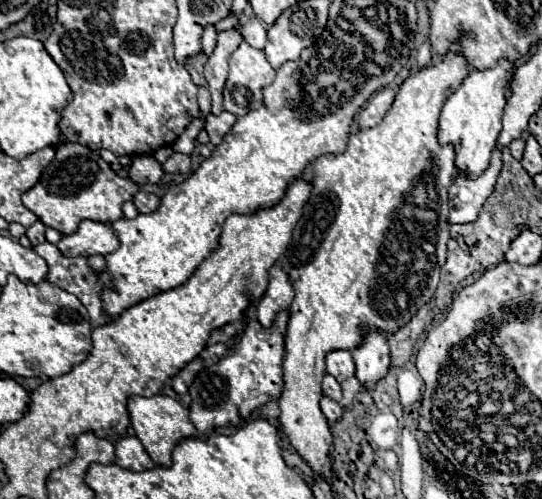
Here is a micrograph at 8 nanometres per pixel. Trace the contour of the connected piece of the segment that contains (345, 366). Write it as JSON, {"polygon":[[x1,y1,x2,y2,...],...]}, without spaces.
{"polygon":[[347,349,329,351,325,357,325,363,327,363,327,373,333,375,339,383,345,381,347,377,355,375,355,363,351,357,351,351,347,351]]}

